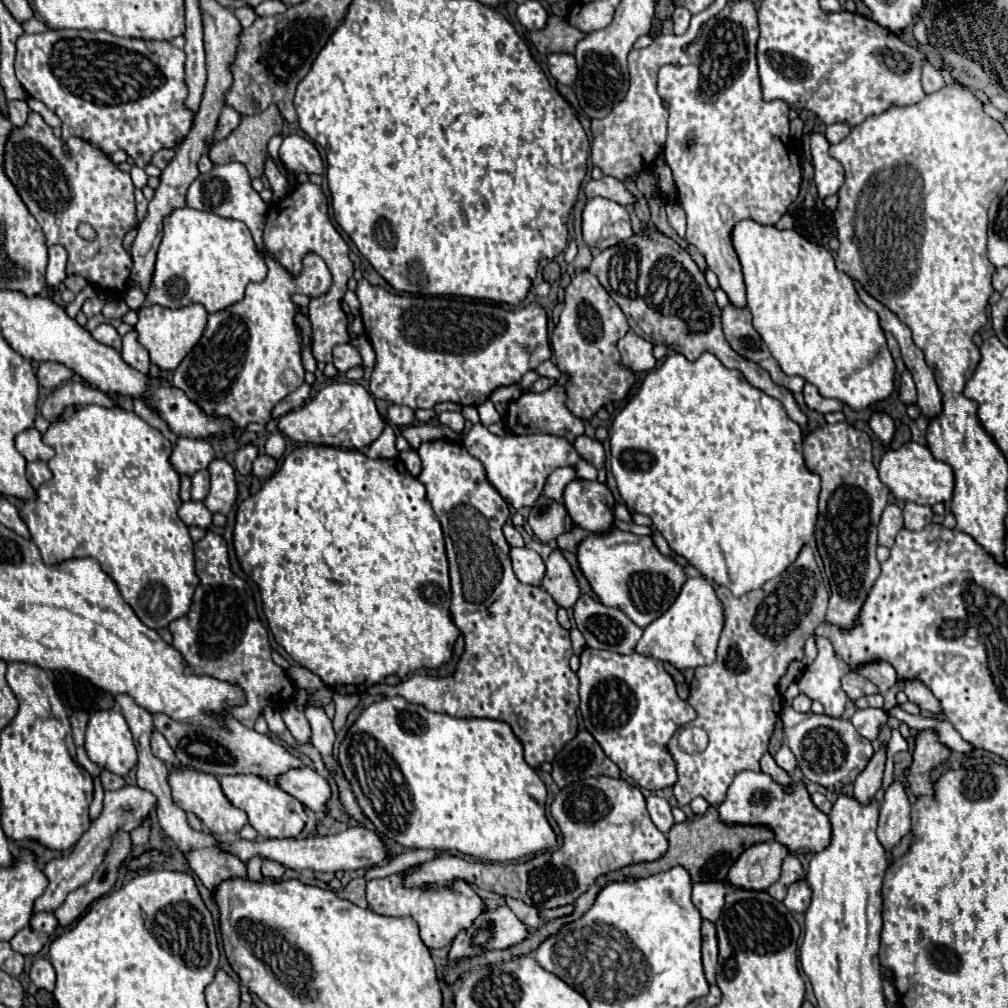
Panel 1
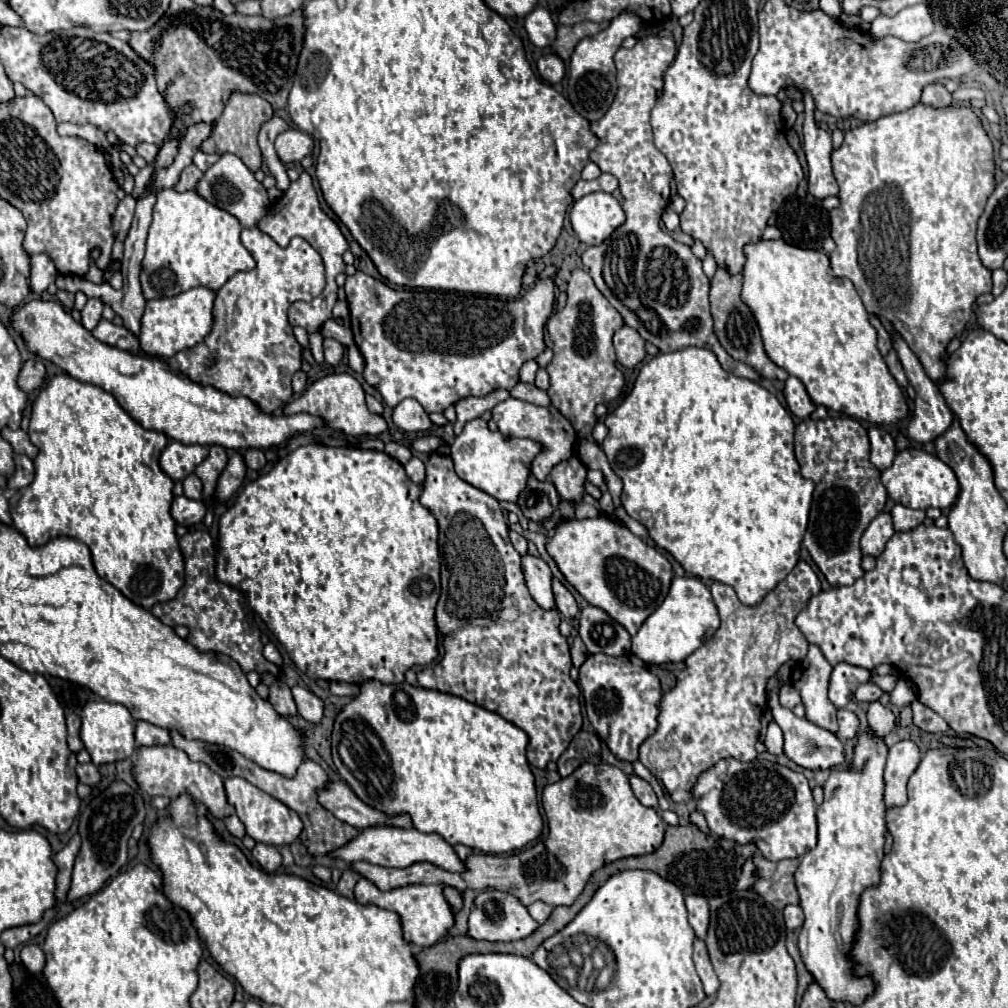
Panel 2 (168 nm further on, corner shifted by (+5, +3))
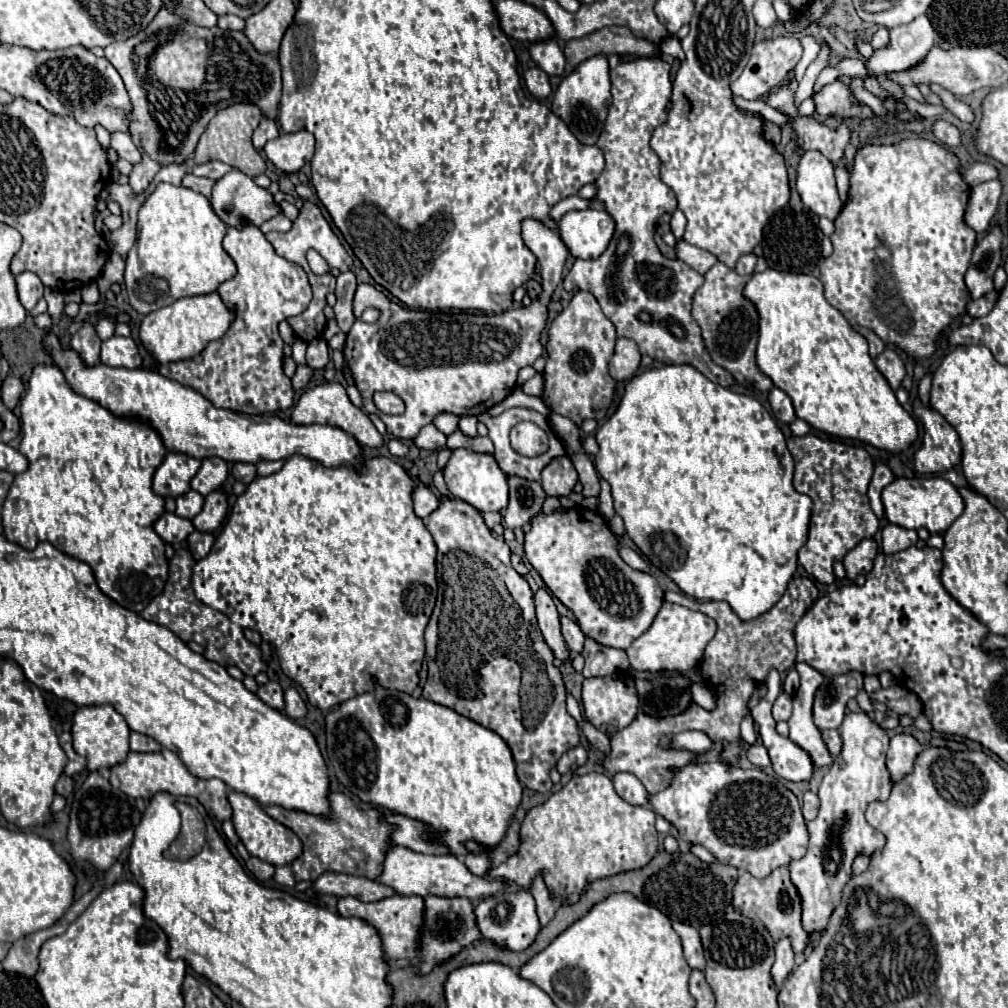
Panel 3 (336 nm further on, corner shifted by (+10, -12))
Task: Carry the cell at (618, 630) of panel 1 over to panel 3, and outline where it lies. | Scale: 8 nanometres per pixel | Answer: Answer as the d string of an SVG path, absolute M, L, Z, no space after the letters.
M586 638L582 656L586 660L584 664L584 678L594 676L610 676L620 670L628 670L628 656L624 650L610 648L604 644L598 644L596 640Z

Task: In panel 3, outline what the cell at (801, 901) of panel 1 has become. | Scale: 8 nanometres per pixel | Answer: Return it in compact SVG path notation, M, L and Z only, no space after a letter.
M784 936L782 940L776 942L776 962L772 966L772 976L778 986L784 984L786 976L792 972L792 966L794 966L794 950L790 938Z

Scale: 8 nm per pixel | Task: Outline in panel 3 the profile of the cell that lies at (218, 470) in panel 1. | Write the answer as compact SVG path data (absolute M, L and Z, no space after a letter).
M206 458L202 460L202 468L198 474L192 478L190 486L192 490L200 492L202 496L218 490L228 478L228 466L222 458Z

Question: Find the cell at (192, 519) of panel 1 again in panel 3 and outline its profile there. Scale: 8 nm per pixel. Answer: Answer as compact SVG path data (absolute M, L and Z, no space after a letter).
M166 512L166 514L162 514L162 518L154 524L154 530L156 530L156 534L158 534L164 542L180 544L180 542L184 542L184 540L194 532L194 526L192 526L190 520L178 516L178 514Z

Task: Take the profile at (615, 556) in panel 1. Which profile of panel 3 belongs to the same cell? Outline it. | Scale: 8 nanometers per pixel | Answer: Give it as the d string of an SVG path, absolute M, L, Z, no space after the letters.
M572 508L552 514L538 514L532 520L532 530L526 532L524 550L528 562L542 576L544 584L552 590L552 594L574 612L582 632L604 646L626 650L638 636L642 636L650 628L654 616L664 602L664 592L658 580L652 574L630 568L620 558L620 542L610 532L608 522L598 512L586 508Z

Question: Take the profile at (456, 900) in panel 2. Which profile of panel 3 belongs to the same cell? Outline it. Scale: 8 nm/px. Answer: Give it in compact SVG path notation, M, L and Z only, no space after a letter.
M426 896L424 898L426 912L424 912L424 924L422 924L422 950L420 950L420 972L426 974L430 968L434 968L438 962L448 960L450 956L458 954L462 948L470 946L474 940L480 938L480 932L476 928L472 902L466 898L446 898L446 896Z

